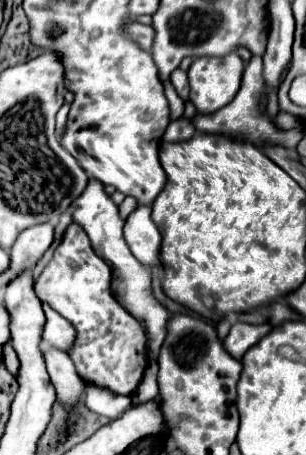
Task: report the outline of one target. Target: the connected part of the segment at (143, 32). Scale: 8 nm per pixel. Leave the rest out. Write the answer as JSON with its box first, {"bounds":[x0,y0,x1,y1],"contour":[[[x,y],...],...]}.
{"bounds":[129,20,155,50],"contour":[[[135,20],[129,22],[129,32],[133,32],[133,40],[137,40],[141,44],[141,48],[145,50],[151,50],[153,46],[153,38],[155,38],[155,30],[153,26],[143,26]]]}

